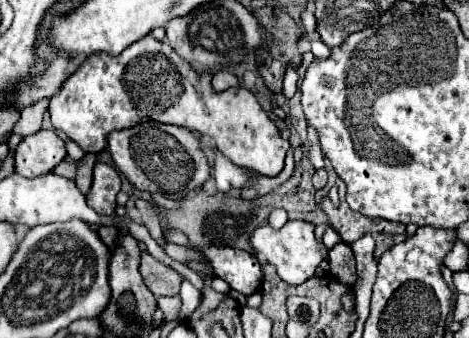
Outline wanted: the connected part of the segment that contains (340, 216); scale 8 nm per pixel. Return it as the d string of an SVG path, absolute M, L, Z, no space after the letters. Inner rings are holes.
M337 180L337 188L339 188L339 196L341 196L341 206L333 208L333 204L329 202L329 198L323 202L323 210L329 214L331 228L341 236L343 242L351 244L357 238L361 238L363 234L375 234L375 232L387 232L387 234L405 234L405 224L393 224L389 220L369 220L361 214L353 214L347 204L345 204L345 182Z

